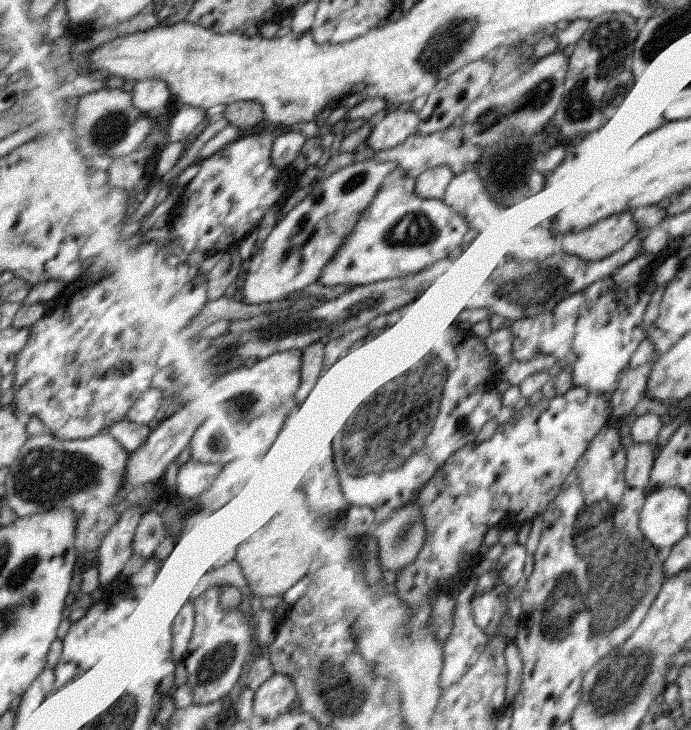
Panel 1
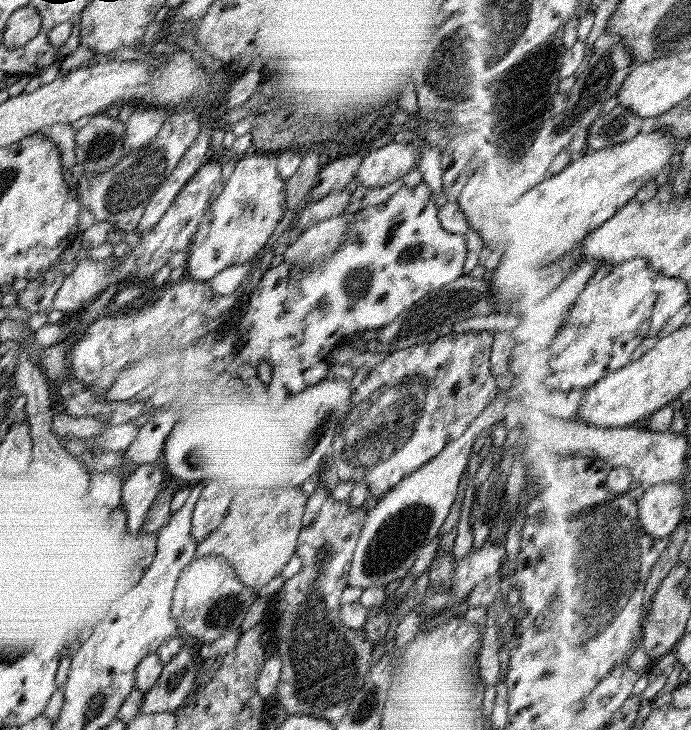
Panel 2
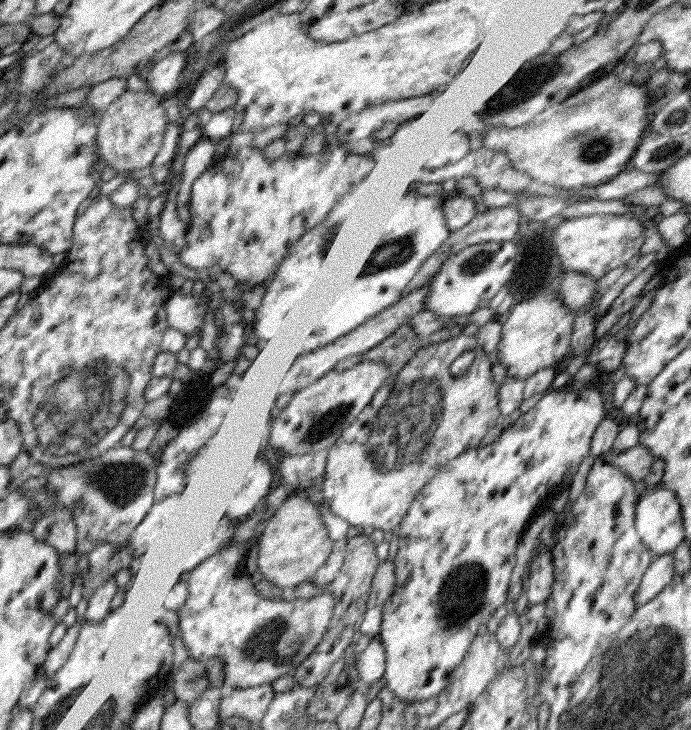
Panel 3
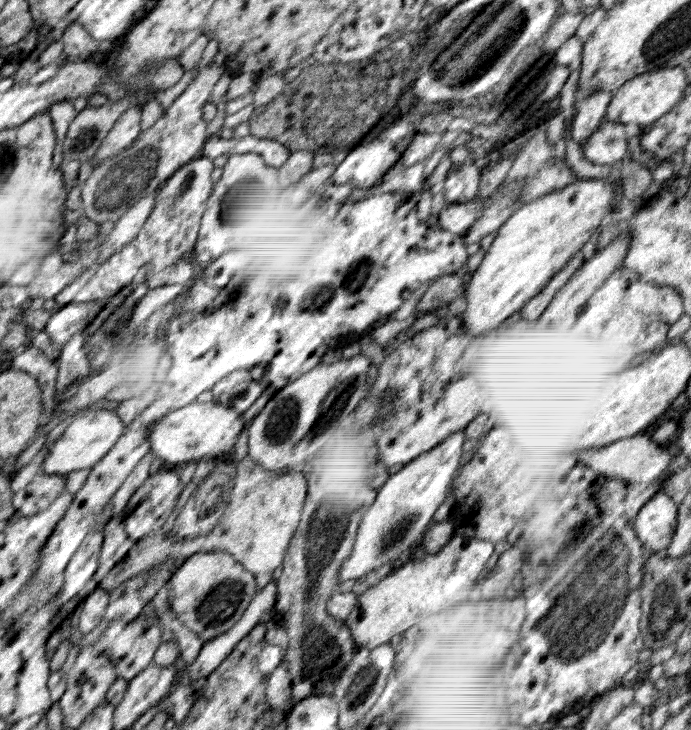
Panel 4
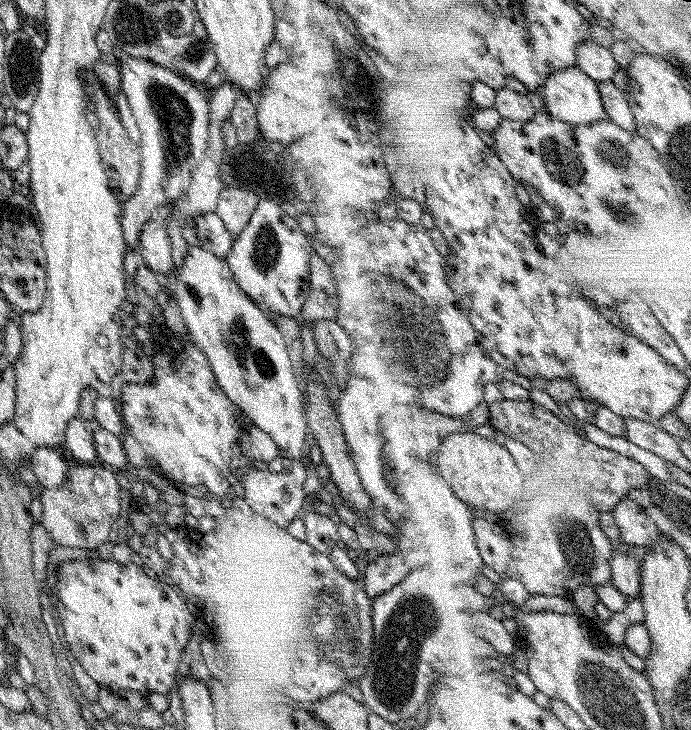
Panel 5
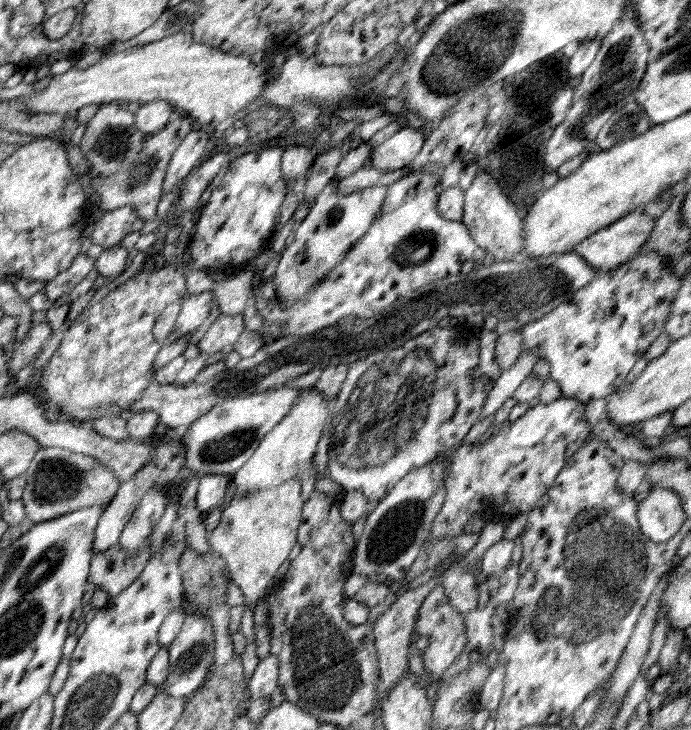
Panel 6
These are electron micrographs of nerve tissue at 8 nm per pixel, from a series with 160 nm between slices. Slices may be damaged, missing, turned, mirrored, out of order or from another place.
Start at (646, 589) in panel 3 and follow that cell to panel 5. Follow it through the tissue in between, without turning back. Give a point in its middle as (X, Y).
(615, 102)

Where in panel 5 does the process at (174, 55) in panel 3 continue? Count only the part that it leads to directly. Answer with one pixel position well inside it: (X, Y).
(50, 467)

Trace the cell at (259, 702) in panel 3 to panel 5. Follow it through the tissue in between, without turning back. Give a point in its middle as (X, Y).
(626, 571)

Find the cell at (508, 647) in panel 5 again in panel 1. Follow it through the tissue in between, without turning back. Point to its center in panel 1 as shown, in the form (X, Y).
(119, 543)

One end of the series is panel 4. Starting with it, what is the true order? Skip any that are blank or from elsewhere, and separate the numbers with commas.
4, 2, 6, 1, 5, 3

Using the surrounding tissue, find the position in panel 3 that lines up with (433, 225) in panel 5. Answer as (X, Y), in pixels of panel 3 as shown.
(507, 426)

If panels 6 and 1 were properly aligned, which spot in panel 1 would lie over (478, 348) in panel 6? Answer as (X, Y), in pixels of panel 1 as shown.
(483, 350)

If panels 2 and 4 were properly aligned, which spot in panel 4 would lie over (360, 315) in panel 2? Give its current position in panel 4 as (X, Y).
(359, 307)

